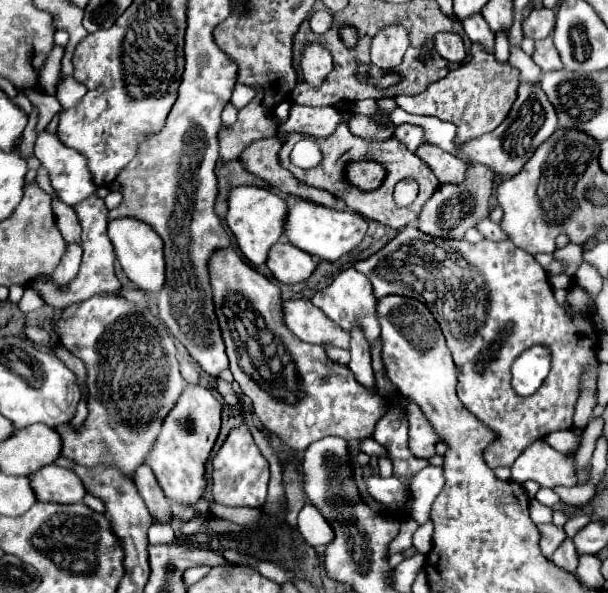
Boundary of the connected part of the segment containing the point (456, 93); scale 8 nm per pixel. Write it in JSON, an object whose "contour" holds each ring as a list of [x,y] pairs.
{"contour":[[[477,43],[471,47],[471,55],[473,55],[471,61],[451,71],[445,79],[433,83],[421,95],[379,99],[377,102],[381,112],[389,114],[398,105],[410,114],[435,115],[441,121],[455,123],[459,127],[461,137],[476,137],[491,133],[505,121],[515,103],[515,95],[521,83],[519,69],[515,69],[509,61],[505,63],[497,61],[493,53],[483,51],[483,47],[479,47]]]}

